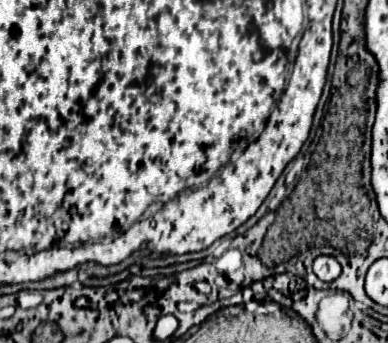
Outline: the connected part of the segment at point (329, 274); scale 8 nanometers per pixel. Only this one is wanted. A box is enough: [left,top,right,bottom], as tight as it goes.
[314,255,340,281]

